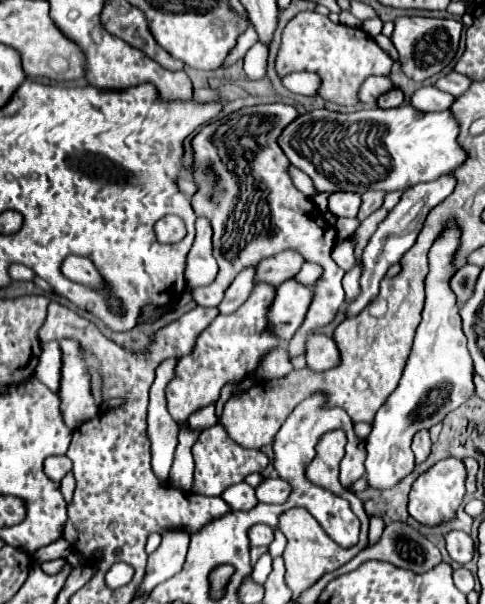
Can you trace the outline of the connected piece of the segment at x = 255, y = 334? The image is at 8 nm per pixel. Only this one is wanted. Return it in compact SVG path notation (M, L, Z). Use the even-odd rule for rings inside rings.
M259 283L257 289L253 289L253 297L249 297L249 301L241 305L241 309L231 315L219 315L217 321L213 321L213 325L209 325L209 329L205 329L197 337L193 353L179 359L175 379L165 389L167 411L177 423L187 421L193 411L217 401L223 385L239 383L245 377L253 375L261 359L269 351L281 347L281 339L271 331L271 325L267 321L275 291L277 287Z

